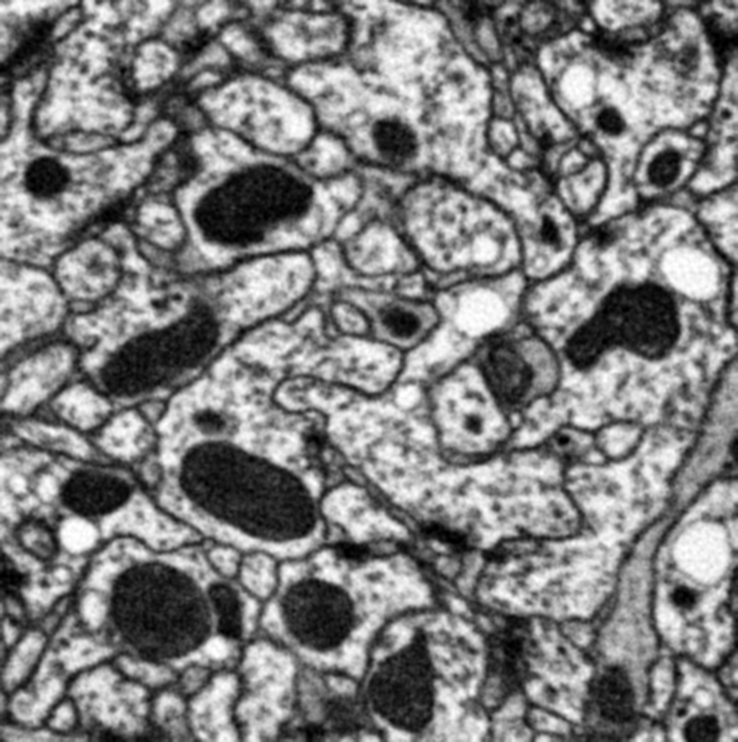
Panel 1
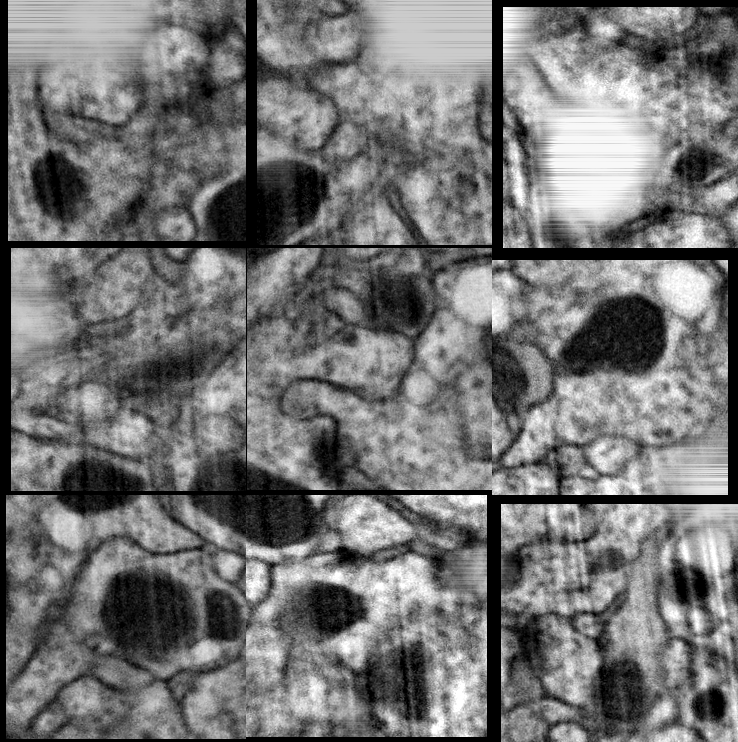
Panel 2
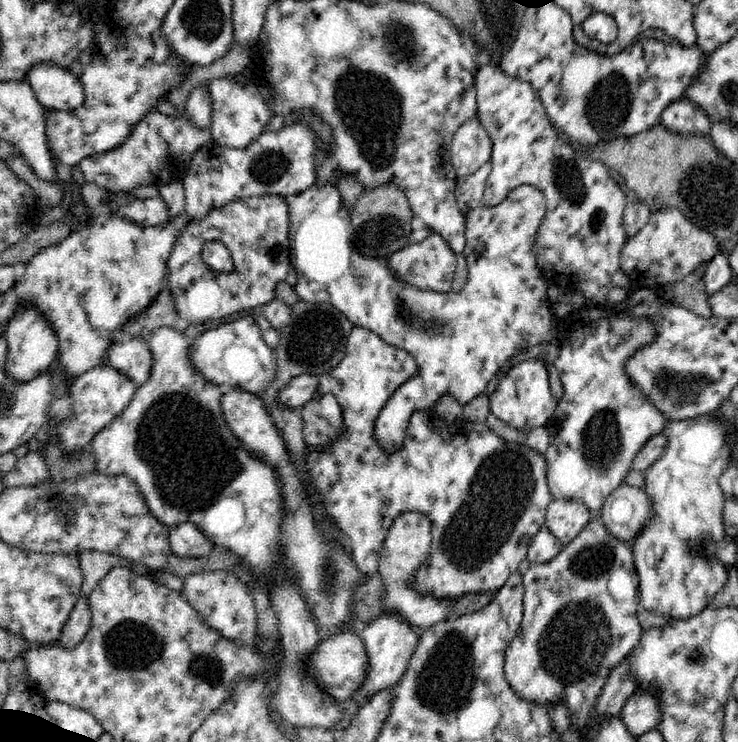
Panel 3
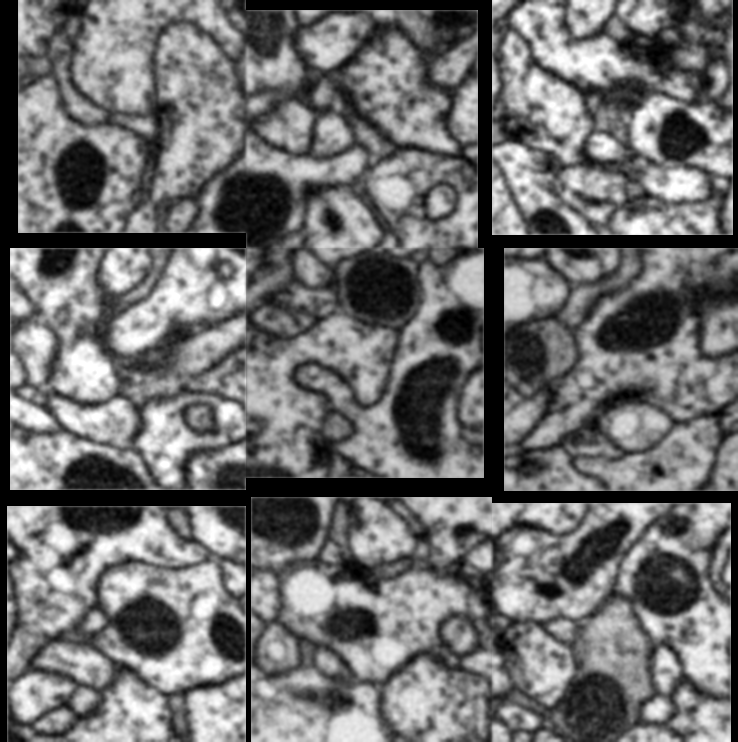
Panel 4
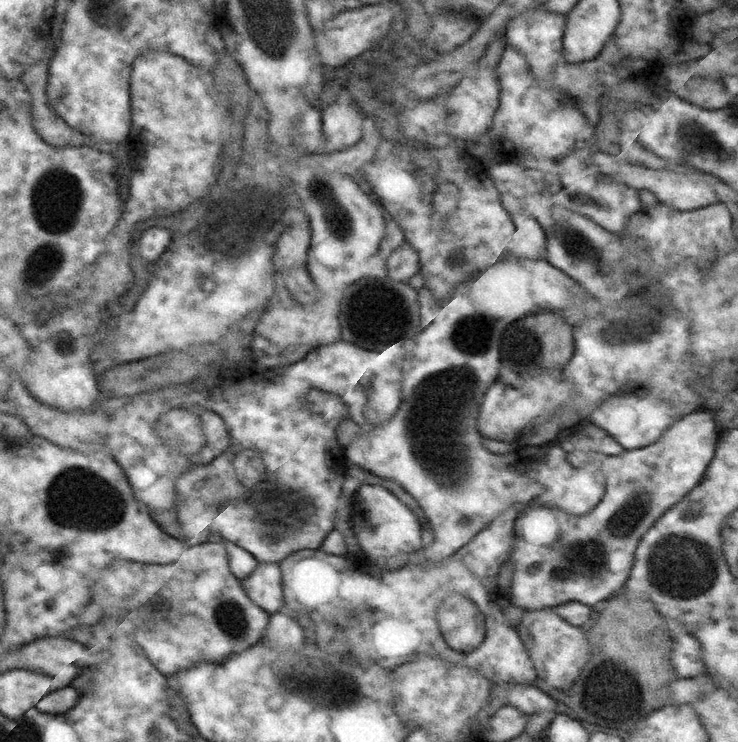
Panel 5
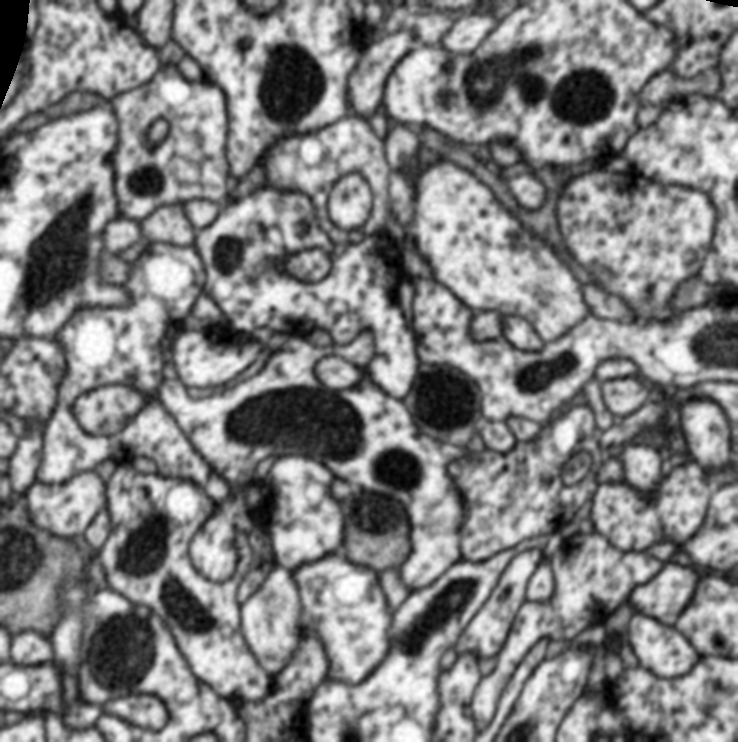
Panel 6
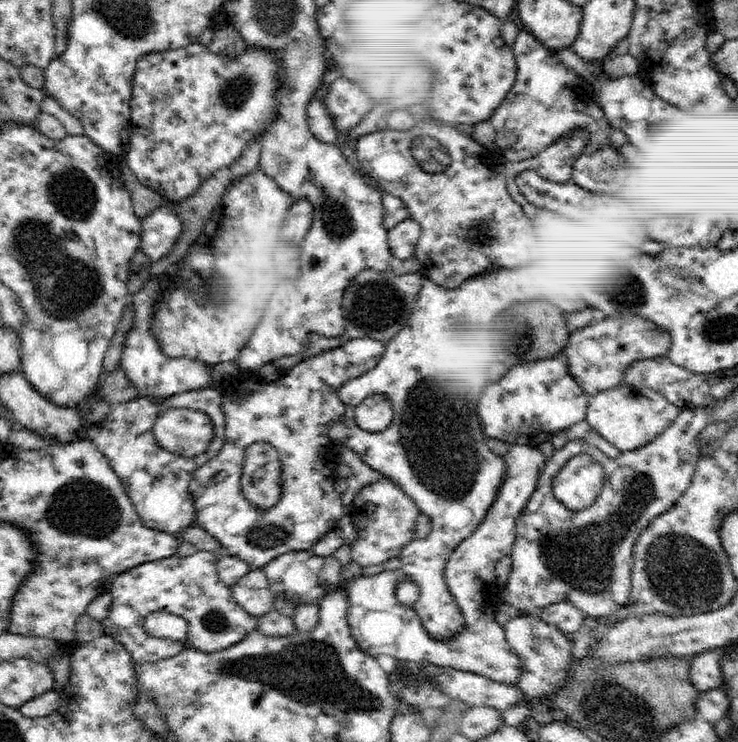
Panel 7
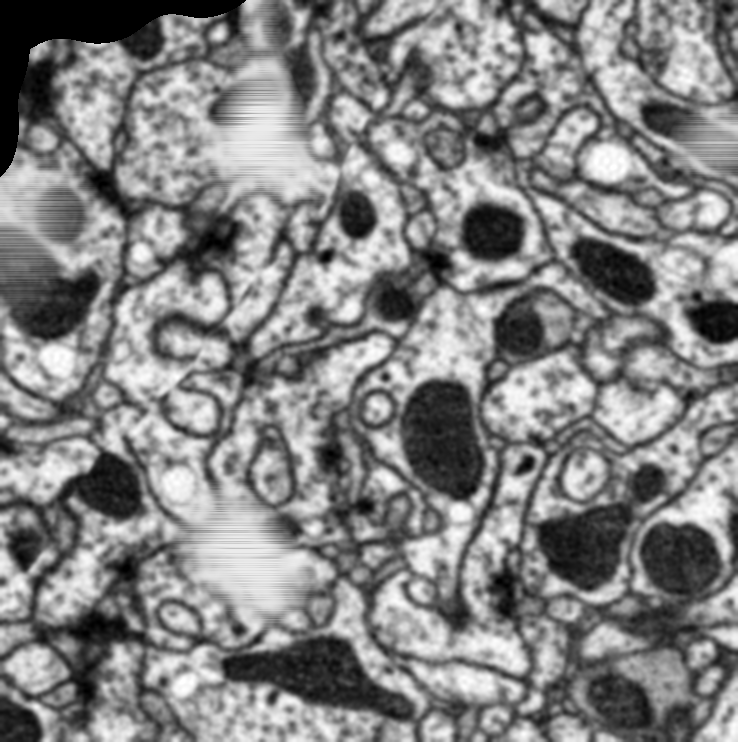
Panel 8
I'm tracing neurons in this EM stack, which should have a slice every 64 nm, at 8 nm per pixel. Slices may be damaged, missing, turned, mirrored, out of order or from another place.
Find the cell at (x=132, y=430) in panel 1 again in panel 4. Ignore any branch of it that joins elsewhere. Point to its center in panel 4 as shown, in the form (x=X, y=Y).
(x=116, y=424)

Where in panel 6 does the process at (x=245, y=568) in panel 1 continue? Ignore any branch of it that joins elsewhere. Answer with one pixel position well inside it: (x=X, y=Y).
(x=169, y=225)

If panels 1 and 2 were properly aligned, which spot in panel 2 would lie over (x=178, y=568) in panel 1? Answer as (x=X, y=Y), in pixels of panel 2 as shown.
(x=174, y=572)

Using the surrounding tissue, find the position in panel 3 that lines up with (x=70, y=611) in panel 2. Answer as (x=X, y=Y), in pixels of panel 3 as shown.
(x=558, y=717)

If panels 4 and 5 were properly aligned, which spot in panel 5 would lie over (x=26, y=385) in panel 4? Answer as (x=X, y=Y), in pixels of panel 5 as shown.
(x=9, y=398)

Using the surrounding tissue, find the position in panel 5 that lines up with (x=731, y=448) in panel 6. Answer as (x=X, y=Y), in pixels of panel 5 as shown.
(x=380, y=0)

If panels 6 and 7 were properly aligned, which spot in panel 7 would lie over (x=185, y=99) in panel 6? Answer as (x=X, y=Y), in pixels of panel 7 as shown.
(x=126, y=605)

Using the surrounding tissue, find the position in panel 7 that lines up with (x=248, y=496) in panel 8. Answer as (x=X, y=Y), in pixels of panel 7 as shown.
(x=238, y=507)

